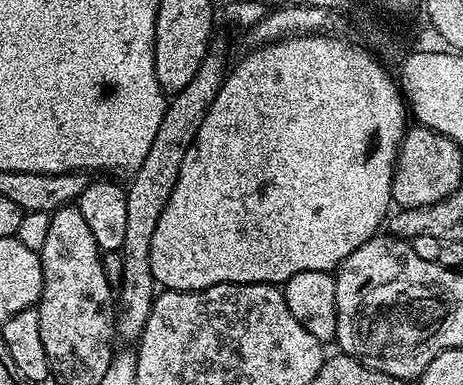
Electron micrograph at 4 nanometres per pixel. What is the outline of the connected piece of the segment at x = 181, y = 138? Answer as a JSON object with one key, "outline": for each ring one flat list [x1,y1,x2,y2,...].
{"outline":[[213,43,210,51,202,58,202,66,198,66,198,74,194,74,190,86,175,93,167,101,154,146,150,146,142,166,138,166,136,173,129,179,132,181,127,181,126,242,122,242,120,247,124,254,124,269,122,282,118,286,118,307,115,309,115,335,121,341,139,341,146,326,146,318,150,318,152,301,158,295,158,285,150,270,150,241,154,239,154,230,158,226,158,218,162,218,162,210,166,210,166,202,170,202,170,194,174,194,178,170,182,170,182,158,186,158,186,150,190,150,229,71,230,60,228,64,223,46]]}

